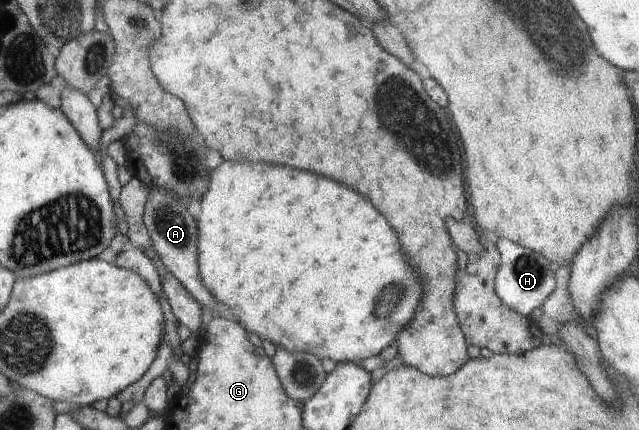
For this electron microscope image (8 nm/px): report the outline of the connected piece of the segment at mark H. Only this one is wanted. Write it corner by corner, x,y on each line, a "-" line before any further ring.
496,238
495,243
500,253
500,268
497,270
495,280
497,295
509,309
522,316
533,317
533,310
542,306
557,287
555,269
546,257
525,246
517,245
505,238

